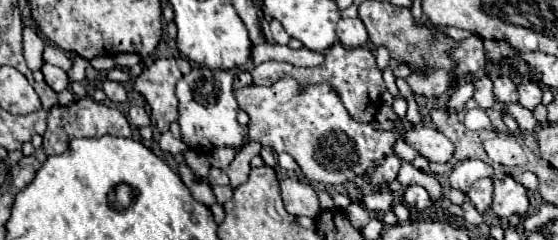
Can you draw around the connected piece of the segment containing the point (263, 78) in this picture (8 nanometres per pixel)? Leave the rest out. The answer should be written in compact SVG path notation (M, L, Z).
M339 41L325 51L325 63L319 67L305 69L305 67L295 67L295 65L281 63L281 61L267 61L267 63L261 63L259 67L255 67L251 71L251 75L253 75L253 85L265 85L265 87L273 85L275 81L285 79L285 77L299 81L301 87L327 83L339 95L339 99L345 105L345 109L349 111L349 115L359 123L369 123L375 119L377 107L381 105L379 99L385 91L381 69L377 67L373 53L369 49L347 49Z

